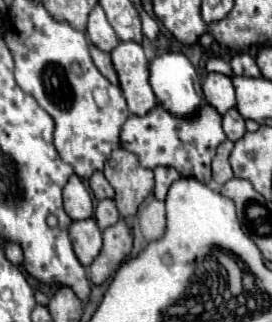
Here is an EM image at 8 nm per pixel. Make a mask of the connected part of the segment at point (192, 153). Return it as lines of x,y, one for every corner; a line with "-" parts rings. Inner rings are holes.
157,105
153,111
149,111
149,113
143,115
143,117
131,115
131,117
125,121
123,129
121,129
121,147
127,149
127,151
131,151
131,153
135,153
135,155
139,157
141,165
147,167
147,169
155,169
155,167
165,165
165,167
177,169
177,171
181,173
181,177
185,177
185,179
193,177
193,179
197,179
197,181
201,181
201,183
209,183
209,179
211,179
211,159
213,159
213,155
215,155
217,145
219,145
221,141
225,141
225,133
223,133
223,129
221,129
221,115
219,115
213,107
209,107
209,105
205,105
205,107
207,107
207,115
199,115
199,117
195,117
195,119
191,119
191,121
173,117
173,115
167,113
161,105

